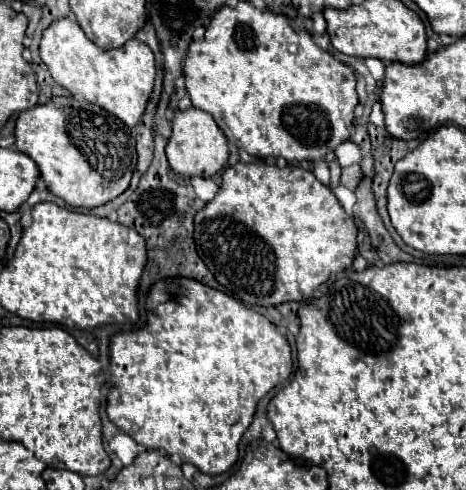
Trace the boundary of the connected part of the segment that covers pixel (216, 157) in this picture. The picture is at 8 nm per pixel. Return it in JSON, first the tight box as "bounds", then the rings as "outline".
{"bounds":[166,107,228,177],"outline":[[[194,107],[184,109],[184,111],[174,111],[174,119],[172,119],[172,135],[168,139],[166,145],[166,157],[170,167],[176,173],[182,173],[184,177],[212,177],[214,173],[218,173],[224,163],[228,161],[228,145],[226,145],[226,137],[224,133],[218,129],[216,121],[206,115],[204,111],[198,111]]]}

